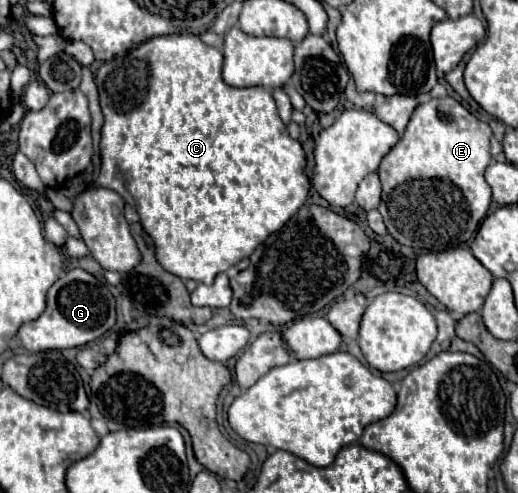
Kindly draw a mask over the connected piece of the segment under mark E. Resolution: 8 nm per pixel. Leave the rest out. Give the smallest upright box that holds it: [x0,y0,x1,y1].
[377,97,491,251]

